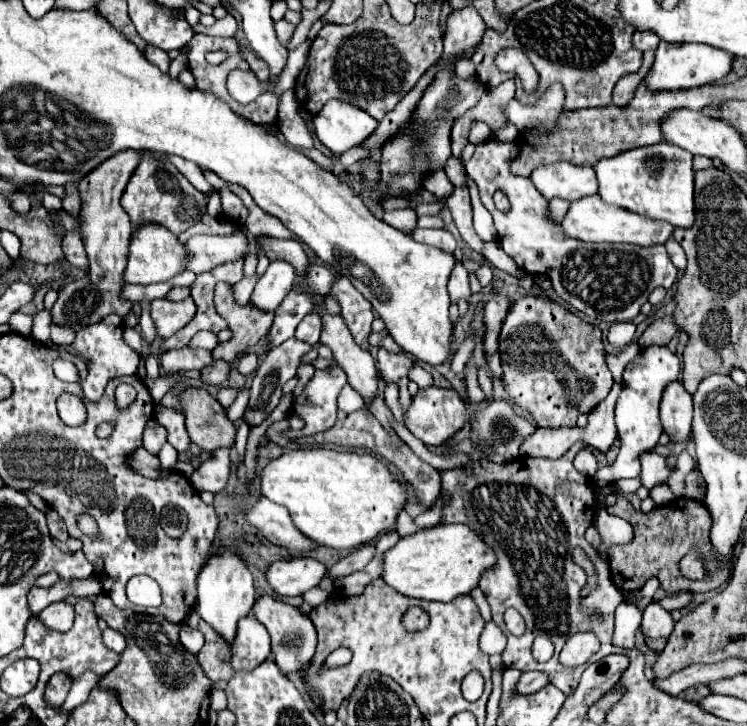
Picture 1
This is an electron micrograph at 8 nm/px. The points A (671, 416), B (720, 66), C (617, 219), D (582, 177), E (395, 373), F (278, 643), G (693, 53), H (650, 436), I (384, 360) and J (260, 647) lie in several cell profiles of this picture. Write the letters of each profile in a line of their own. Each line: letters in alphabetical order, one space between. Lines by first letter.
A
B G
C
D
E I
F
H
J

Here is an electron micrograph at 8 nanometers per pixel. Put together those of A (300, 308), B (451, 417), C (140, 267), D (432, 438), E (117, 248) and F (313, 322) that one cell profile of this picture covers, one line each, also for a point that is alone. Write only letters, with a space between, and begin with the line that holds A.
A
B D
C
E
F

